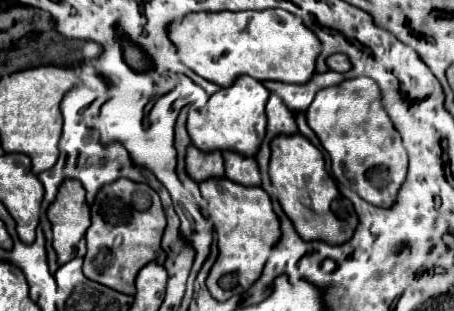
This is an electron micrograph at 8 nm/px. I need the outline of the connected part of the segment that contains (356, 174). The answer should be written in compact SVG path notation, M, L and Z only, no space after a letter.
M362 76L334 88L324 88L306 110L306 118L330 154L334 178L342 186L350 186L366 202L392 208L408 174L408 152L382 106L378 84Z

